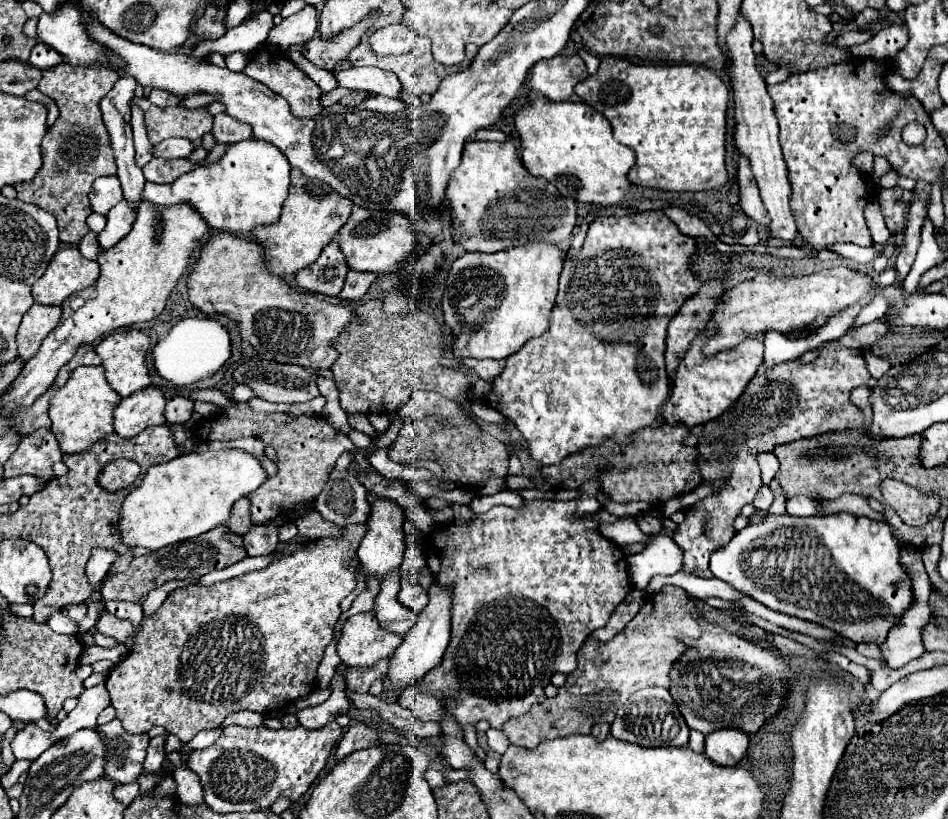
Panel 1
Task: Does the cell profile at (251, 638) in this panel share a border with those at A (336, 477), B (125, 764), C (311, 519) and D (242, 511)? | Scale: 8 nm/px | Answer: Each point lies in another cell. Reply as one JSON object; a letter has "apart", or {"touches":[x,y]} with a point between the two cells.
{"A":{"touches":[354,523]},"B":{"touches":[126,730]},"C":{"touches":[324,536]},"D":"apart"}

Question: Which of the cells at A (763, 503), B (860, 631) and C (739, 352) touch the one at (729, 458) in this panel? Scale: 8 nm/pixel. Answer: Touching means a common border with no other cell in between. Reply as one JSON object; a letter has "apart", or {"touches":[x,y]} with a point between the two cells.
{"A":{"touches":[756,493]},"B":{"touches":[719,549]},"C":{"touches":[737,399]}}

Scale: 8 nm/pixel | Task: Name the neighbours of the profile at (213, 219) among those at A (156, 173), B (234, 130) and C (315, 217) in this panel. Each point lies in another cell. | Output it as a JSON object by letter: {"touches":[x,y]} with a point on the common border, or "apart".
{"A":{"touches":[170,181]},"B":{"touches":[240,140]},"C":{"touches":[281,206]}}

